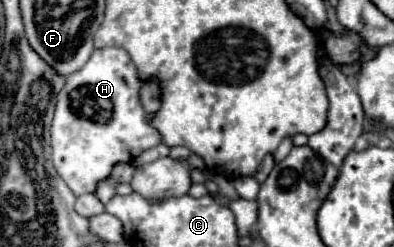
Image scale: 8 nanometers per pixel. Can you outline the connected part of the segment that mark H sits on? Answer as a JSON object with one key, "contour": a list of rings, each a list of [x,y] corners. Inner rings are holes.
{"contour":[[[122,48],[94,50],[84,68],[66,78],[52,122],[52,160],[76,196],[94,192],[96,184],[110,176],[114,164],[132,162],[144,150],[162,144],[160,132],[146,118],[140,88],[138,70]]]}

